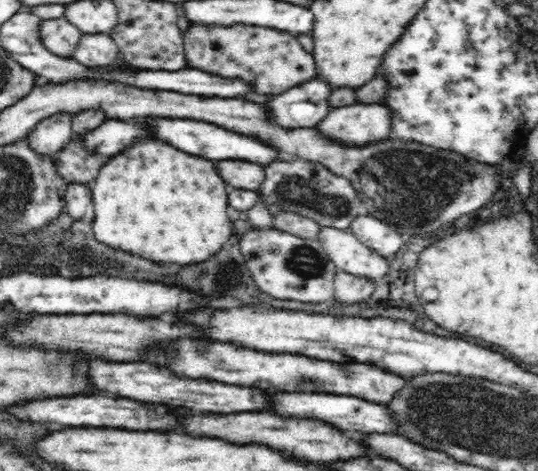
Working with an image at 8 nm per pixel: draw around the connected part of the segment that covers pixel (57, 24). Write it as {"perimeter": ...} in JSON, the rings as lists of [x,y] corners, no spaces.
{"perimeter":[[[65,16],[42,20],[39,25],[39,38],[45,44],[45,48],[49,52],[63,57],[71,57],[83,34]]]}

